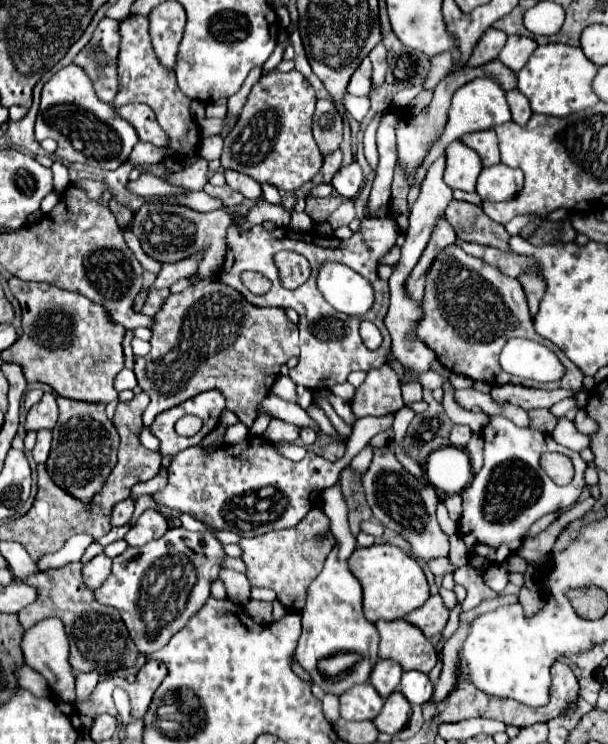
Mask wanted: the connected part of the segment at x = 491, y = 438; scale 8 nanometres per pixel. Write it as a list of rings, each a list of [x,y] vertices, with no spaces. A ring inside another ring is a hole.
[[[490,417],[490,423],[482,429],[482,437],[486,441],[484,467],[474,475],[470,487],[460,493],[462,517],[458,521],[458,537],[466,545],[468,557],[484,557],[488,565],[502,565],[518,551],[532,523],[546,513],[572,507],[578,501],[586,487],[586,461],[576,451],[558,445],[548,433],[528,431],[506,417]],[[546,451],[564,453],[572,461],[574,479],[566,487],[558,487],[540,467],[540,457]]]

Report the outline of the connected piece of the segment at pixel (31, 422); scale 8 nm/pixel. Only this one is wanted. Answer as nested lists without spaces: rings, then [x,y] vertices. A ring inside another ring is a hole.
[[[44,393],[44,397],[28,411],[26,417],[26,429],[38,431],[38,429],[52,429],[58,419],[58,405],[54,393]]]

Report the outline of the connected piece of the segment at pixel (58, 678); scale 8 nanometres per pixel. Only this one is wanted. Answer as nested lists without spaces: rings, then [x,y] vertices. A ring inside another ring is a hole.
[[[44,619],[40,623],[36,623],[32,629],[28,629],[24,633],[24,639],[22,639],[22,651],[24,651],[24,657],[26,657],[26,663],[38,671],[48,683],[50,683],[50,689],[54,691],[54,695],[58,699],[62,699],[64,703],[72,703],[74,701],[74,671],[72,667],[68,665],[68,639],[66,639],[66,633],[64,633],[64,625],[60,619]]]

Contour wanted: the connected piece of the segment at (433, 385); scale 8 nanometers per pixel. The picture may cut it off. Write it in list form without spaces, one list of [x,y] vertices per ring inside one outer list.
[[[428,371],[426,375],[420,375],[420,385],[424,387],[424,389],[438,389],[438,387],[442,387],[446,383],[446,379],[444,376],[435,371]]]

